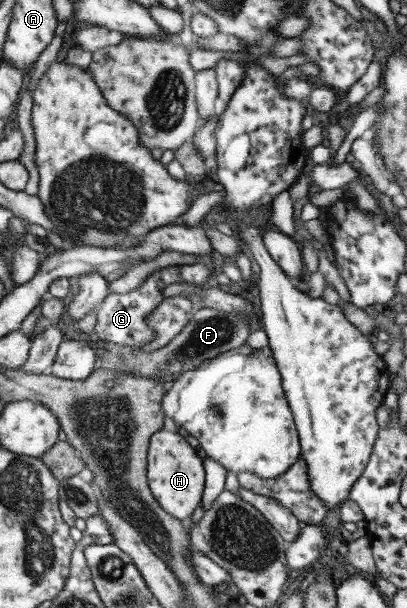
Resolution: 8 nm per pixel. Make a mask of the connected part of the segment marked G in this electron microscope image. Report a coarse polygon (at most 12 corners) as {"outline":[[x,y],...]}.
{"outline":[[203,263],[155,270],[136,289],[109,293],[95,324],[100,344],[141,348],[147,315],[175,283],[203,284]]}

